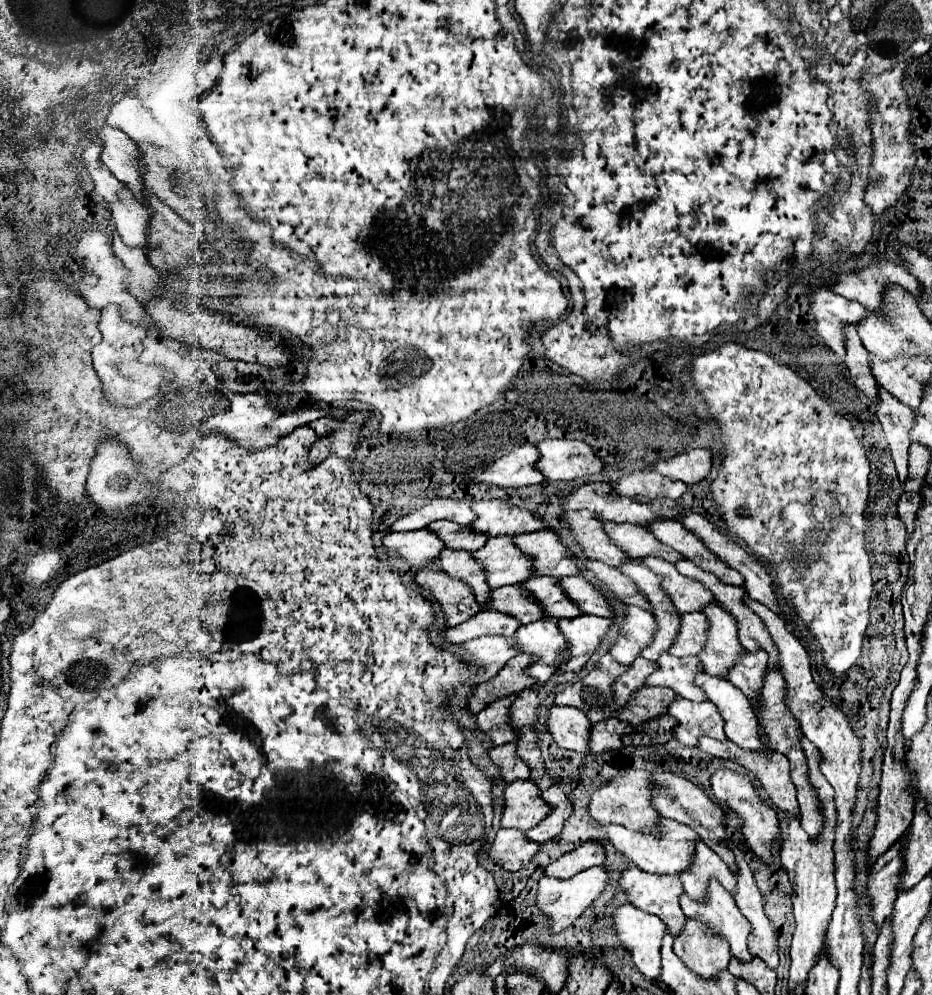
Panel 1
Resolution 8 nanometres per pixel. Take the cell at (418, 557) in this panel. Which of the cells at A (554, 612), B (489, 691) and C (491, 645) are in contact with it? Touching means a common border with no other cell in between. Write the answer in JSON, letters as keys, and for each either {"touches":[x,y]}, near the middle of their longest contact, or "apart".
{"A":"apart","B":"apart","C":"apart"}

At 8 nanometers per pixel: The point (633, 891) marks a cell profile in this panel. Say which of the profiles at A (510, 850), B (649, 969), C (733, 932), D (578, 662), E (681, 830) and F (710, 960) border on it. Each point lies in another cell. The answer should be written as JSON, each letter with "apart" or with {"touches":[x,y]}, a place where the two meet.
{"A":"apart","B":{"touches":[648,913]},"C":{"touches":[680,905]},"D":"apart","E":{"touches":[650,872]},"F":{"touches":[682,927]}}

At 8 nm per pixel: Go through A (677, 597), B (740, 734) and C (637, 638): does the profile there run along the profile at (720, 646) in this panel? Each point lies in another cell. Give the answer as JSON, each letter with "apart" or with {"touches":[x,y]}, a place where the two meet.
{"A":{"touches":[705,604]},"B":{"touches":[713,675]},"C":"apart"}

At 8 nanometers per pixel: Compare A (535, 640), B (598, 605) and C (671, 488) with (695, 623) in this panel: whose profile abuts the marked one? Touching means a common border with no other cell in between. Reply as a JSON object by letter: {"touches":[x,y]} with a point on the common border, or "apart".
{"A":"apart","B":"apart","C":"apart"}

